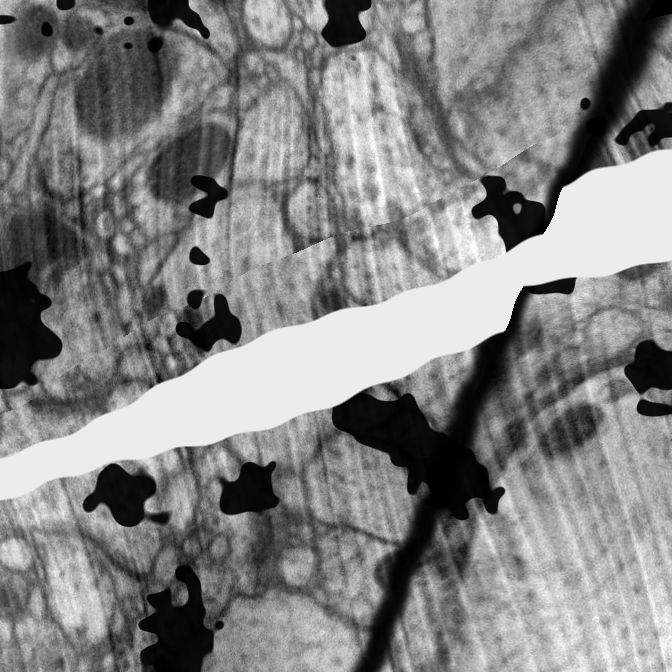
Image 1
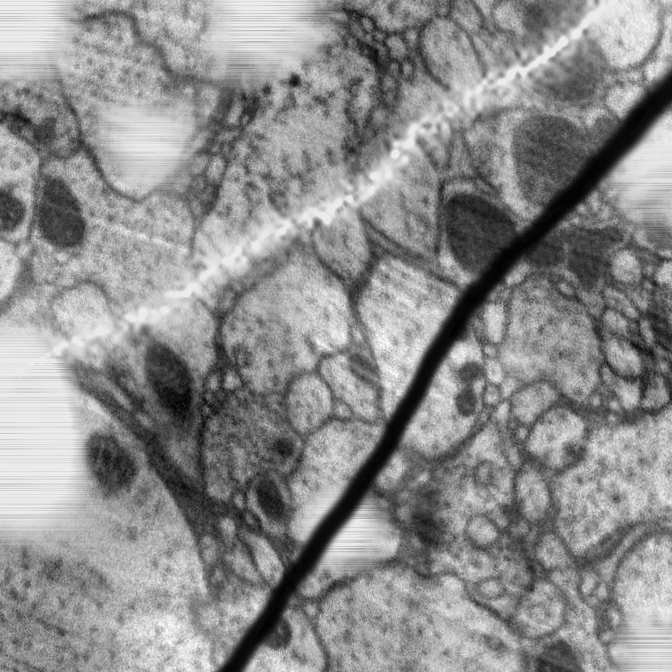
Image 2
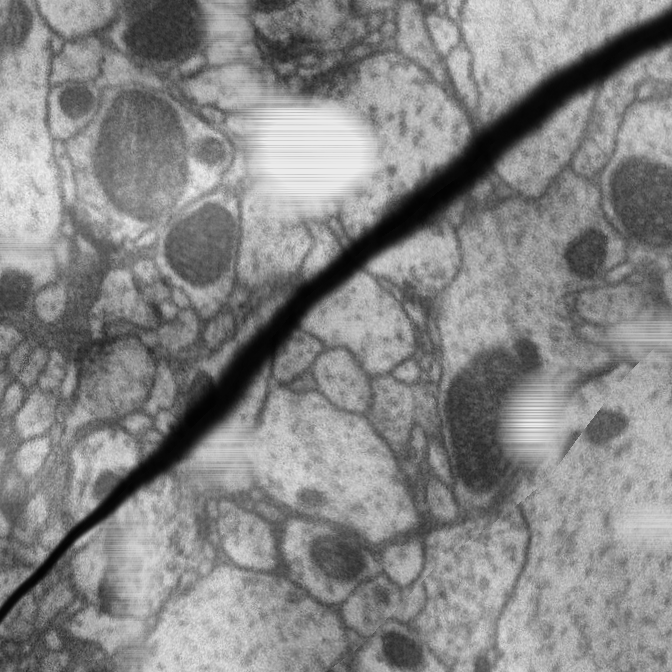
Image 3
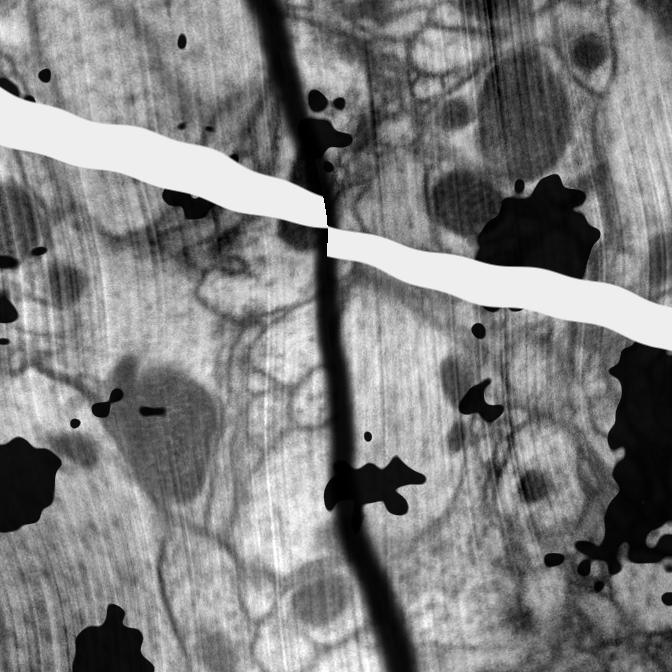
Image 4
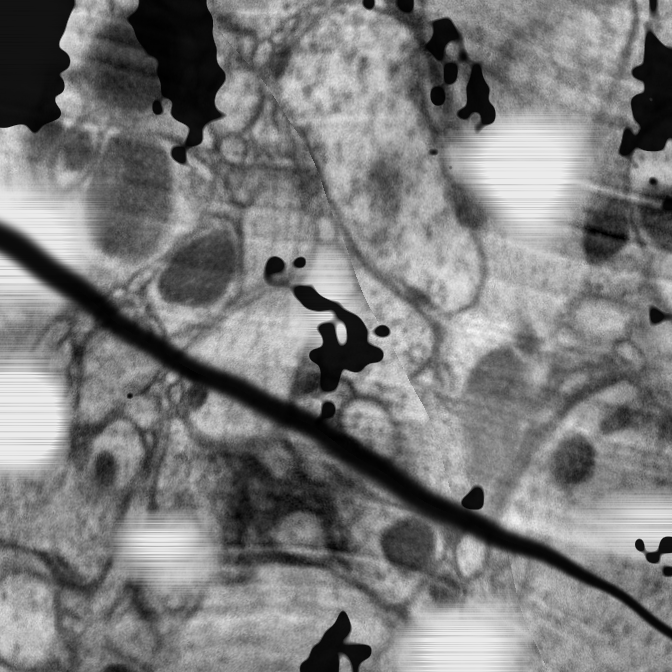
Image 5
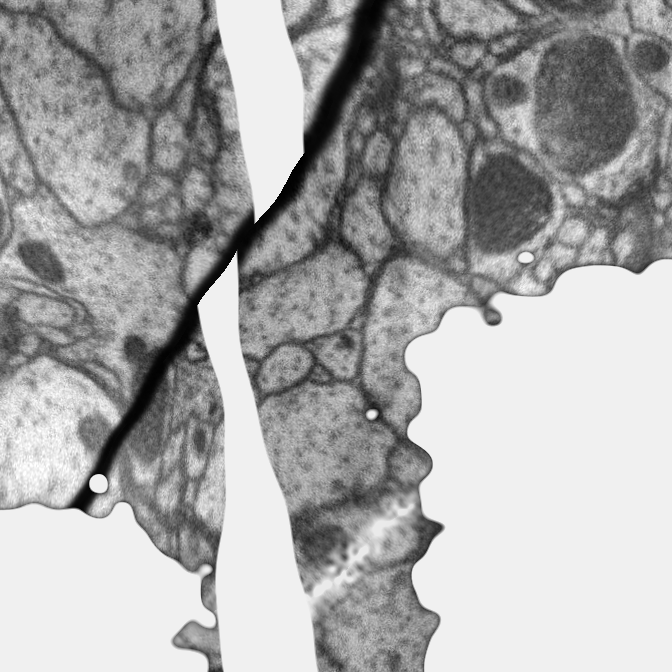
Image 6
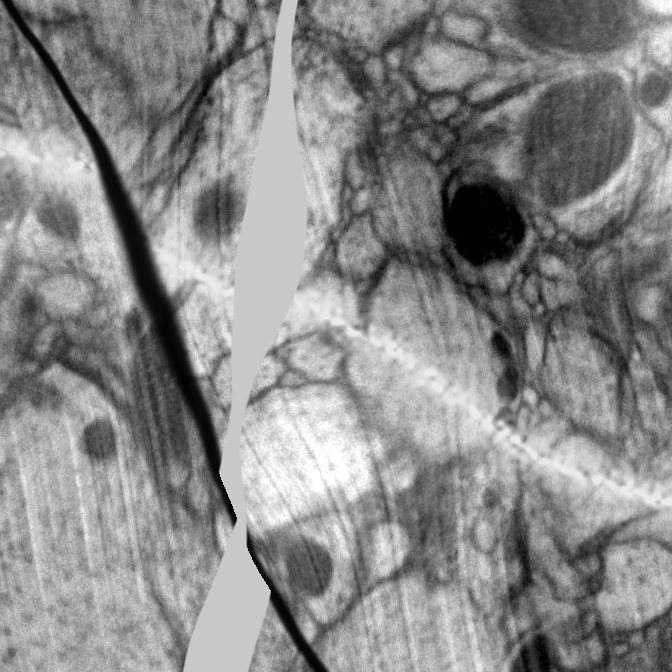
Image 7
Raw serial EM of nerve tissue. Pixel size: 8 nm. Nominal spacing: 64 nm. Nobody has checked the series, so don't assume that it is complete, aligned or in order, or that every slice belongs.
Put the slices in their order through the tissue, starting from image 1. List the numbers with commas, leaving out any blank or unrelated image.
1, 2, 5, 7, 6, 3, 4

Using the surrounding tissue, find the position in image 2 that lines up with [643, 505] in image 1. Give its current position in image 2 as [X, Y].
[47, 556]

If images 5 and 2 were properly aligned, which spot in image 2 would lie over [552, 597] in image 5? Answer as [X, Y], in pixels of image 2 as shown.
[147, 631]

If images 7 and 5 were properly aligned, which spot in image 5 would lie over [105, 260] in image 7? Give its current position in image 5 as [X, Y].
[561, 286]

